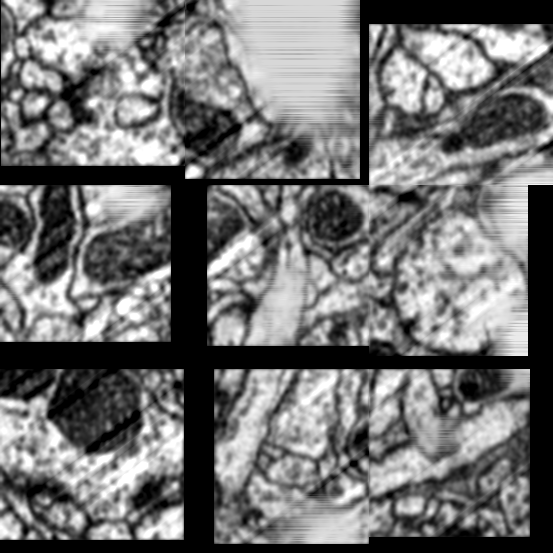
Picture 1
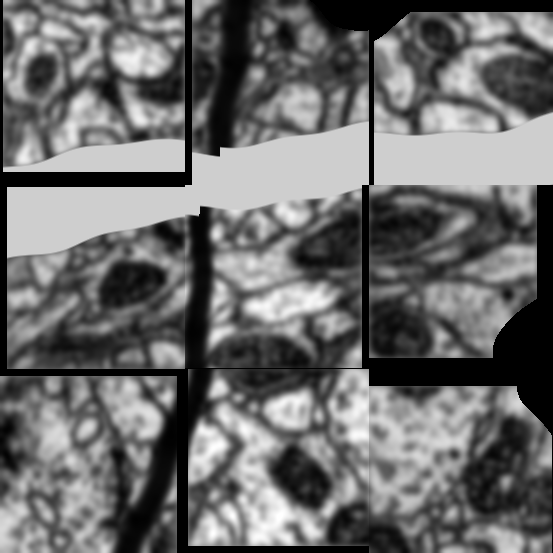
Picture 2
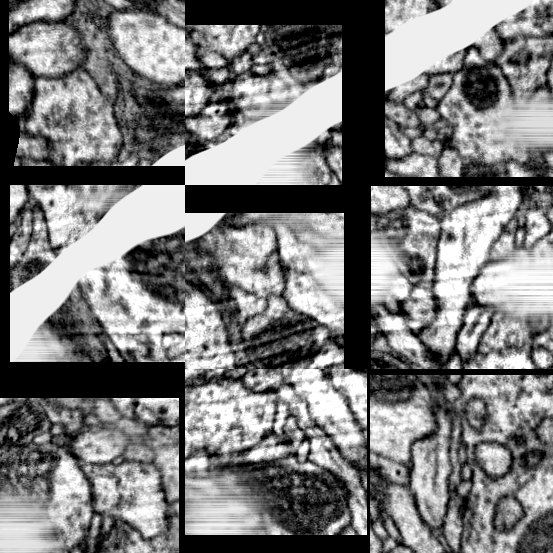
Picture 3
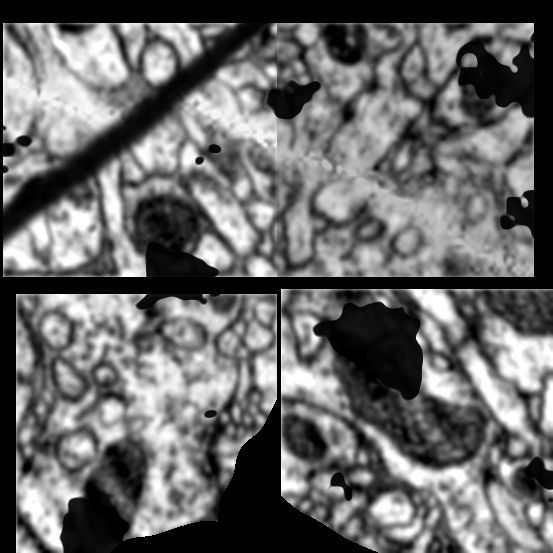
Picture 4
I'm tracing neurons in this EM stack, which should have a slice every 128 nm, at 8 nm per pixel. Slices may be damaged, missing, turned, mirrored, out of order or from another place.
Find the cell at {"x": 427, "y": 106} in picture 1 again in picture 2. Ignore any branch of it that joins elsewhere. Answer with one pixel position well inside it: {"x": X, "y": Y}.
{"x": 384, "y": 50}

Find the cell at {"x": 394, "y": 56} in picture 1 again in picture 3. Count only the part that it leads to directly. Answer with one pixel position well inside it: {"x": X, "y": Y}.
{"x": 158, "y": 52}

